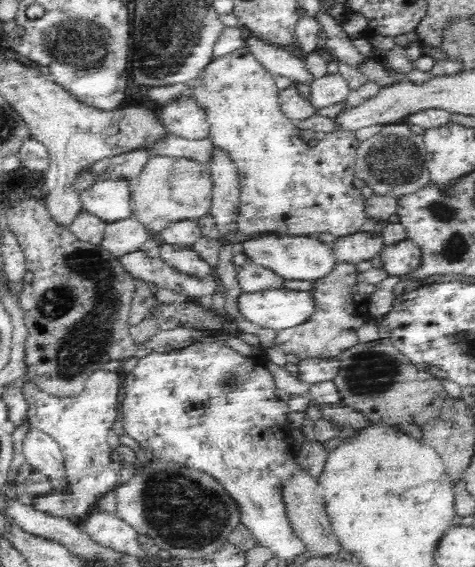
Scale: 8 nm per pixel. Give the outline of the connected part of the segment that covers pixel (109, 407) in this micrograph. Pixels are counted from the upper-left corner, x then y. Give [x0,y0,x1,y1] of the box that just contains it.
[20,370,121,523]

